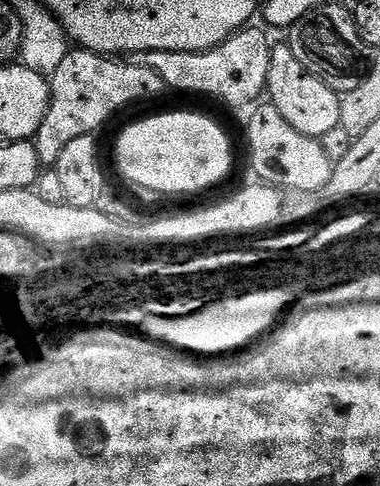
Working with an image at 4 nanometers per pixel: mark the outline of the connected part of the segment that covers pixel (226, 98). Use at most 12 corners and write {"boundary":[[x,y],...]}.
{"boundary":[[244,27],[203,53],[153,51],[168,90],[247,105],[264,96],[272,42]]}

